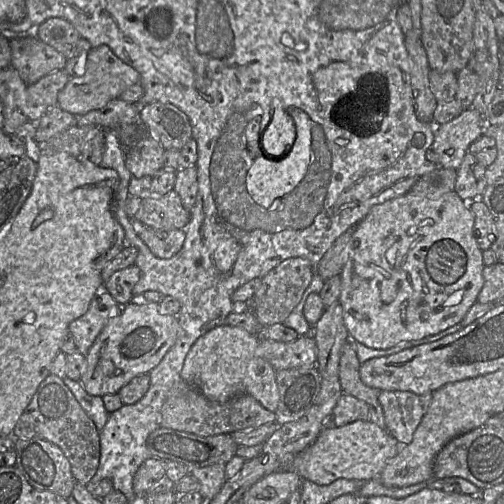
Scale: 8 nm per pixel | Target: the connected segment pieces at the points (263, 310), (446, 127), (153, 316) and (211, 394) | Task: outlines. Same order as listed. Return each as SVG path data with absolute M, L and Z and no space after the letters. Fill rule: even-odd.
M301 257L286 259L262 278L259 289L249 302L249 309L263 327L283 323L301 301L311 281L312 265L308 259Z
M472 108L464 109L455 119L435 126L431 150L438 157L437 166L457 170L470 145L483 136L486 121Z
M159 303L121 306L121 312L108 320L90 347L86 369L79 380L89 395L118 394L133 378L149 374L174 345L179 331L177 316L161 314Z
M226 324L218 326L192 345L185 358L181 378L211 401L225 403L237 395L247 394L267 410L275 412L279 403L276 371L268 361L256 356L258 343L259 337L244 329Z

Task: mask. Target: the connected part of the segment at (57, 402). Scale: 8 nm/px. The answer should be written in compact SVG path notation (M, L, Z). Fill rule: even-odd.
M50 374L40 383L20 416L12 438L38 438L57 445L71 465L74 479L86 486L95 475L100 461L100 433L64 381Z

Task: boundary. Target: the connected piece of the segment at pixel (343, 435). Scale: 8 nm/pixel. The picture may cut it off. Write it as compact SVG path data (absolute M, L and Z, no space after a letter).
M357 420L340 427L324 427L317 438L293 459L292 470L304 480L328 485L338 478L369 481L379 477L387 461L394 457L401 444L371 421Z

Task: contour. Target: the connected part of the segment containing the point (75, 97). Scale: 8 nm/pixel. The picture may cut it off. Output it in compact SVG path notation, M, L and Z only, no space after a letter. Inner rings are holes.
M101 45L88 52L85 73L80 77L71 77L68 80L58 94L56 106L79 117L104 107L111 100L119 98L127 88L139 83L139 81L140 75L136 70L121 61L108 46Z

